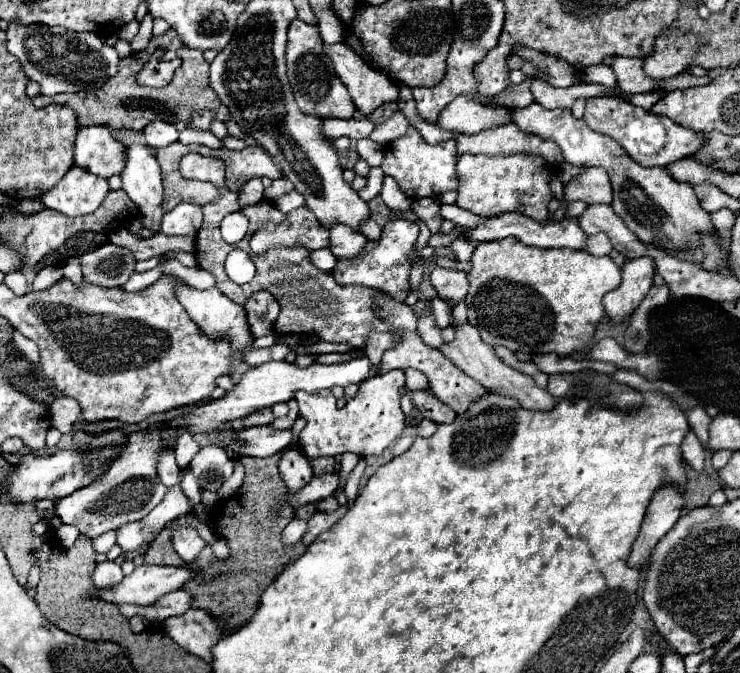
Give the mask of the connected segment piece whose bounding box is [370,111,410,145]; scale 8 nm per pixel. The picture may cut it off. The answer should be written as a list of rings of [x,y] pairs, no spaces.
[[[394,111],[392,117],[384,119],[384,121],[374,129],[374,135],[370,135],[370,139],[376,141],[376,143],[382,143],[382,145],[392,143],[394,139],[398,139],[398,137],[402,137],[402,135],[406,133],[408,125],[410,125],[410,123],[408,123],[408,119],[404,117],[404,113],[402,113],[402,111]]]

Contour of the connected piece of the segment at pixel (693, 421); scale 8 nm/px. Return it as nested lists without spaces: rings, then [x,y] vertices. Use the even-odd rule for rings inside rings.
[[[700,407],[692,409],[692,411],[688,413],[688,421],[690,421],[692,431],[694,431],[696,437],[700,439],[700,443],[702,443],[704,447],[708,447],[708,425],[710,425],[712,419],[706,415],[706,411],[700,409]]]

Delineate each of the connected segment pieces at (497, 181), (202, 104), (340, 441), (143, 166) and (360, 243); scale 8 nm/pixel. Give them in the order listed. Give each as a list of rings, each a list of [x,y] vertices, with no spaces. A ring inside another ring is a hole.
[[[462,155],[456,163],[456,173],[460,179],[458,187],[458,199],[456,205],[462,209],[468,209],[476,215],[498,215],[506,211],[514,211],[518,207],[524,207],[524,213],[532,219],[546,223],[548,221],[548,201],[552,199],[552,191],[548,187],[548,167],[546,161],[538,155],[498,155],[498,157],[486,157],[486,155]]]
[[[168,31],[164,37],[154,37],[150,41],[150,45],[144,51],[132,53],[130,57],[120,61],[120,71],[118,75],[114,75],[114,79],[108,79],[104,83],[104,87],[96,89],[96,91],[80,91],[80,93],[58,93],[58,95],[38,95],[34,99],[36,107],[46,107],[46,105],[66,105],[70,109],[76,111],[78,115],[78,123],[80,127],[90,127],[90,125],[106,125],[110,129],[142,129],[146,127],[146,123],[150,121],[166,121],[166,123],[174,123],[178,127],[178,131],[192,127],[192,129],[210,129],[210,121],[212,119],[220,119],[224,121],[228,117],[226,107],[222,107],[222,103],[218,103],[218,97],[214,95],[214,91],[210,91],[208,85],[208,63],[202,55],[202,51],[194,51],[188,47],[182,47],[182,43],[178,43],[178,37],[174,35],[174,31]],[[156,49],[164,49],[164,59],[182,59],[182,65],[174,71],[172,81],[166,87],[154,89],[154,87],[144,87],[138,83],[138,73],[140,69],[148,63],[148,59],[152,57],[152,53]]]
[[[394,369],[384,375],[370,377],[360,385],[356,397],[352,397],[342,409],[336,407],[336,397],[330,389],[316,393],[298,391],[294,395],[300,417],[306,419],[304,429],[298,435],[298,447],[308,459],[334,457],[342,453],[356,453],[360,457],[380,455],[390,443],[394,443],[404,431],[404,413],[400,409],[400,389],[404,387],[404,371]]]
[[[132,143],[126,149],[126,165],[120,173],[122,189],[140,207],[142,225],[158,231],[164,215],[162,203],[162,177],[156,155],[150,147]]]
[[[344,225],[330,227],[330,251],[336,259],[352,259],[366,245],[366,237]]]

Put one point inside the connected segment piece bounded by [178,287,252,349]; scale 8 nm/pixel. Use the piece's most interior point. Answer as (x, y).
(218, 316)

